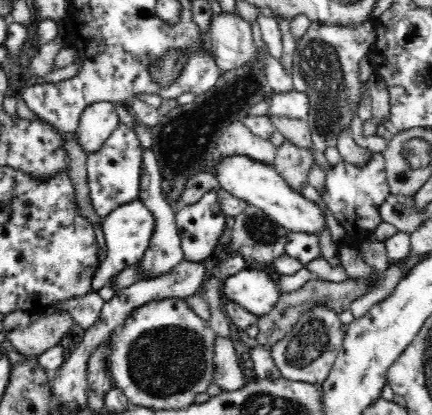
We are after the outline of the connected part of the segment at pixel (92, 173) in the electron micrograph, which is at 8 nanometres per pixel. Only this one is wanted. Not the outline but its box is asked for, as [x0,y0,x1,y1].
[86,123,144,218]

